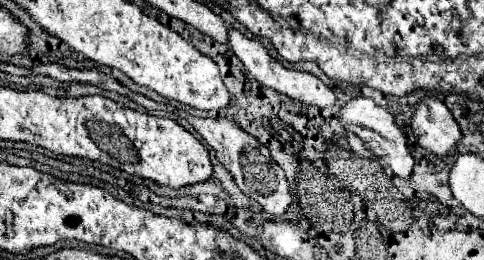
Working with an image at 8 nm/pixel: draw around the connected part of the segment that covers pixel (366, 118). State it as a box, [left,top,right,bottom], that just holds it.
[342,98,414,180]

